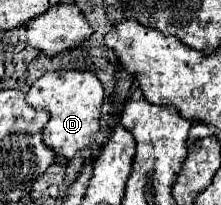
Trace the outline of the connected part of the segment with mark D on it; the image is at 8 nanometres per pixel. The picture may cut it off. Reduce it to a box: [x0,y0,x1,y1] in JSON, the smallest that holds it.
[27,71,105,159]

